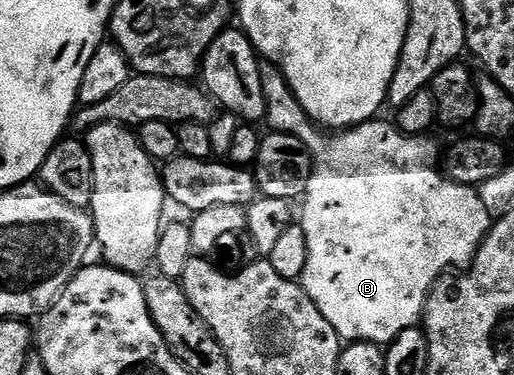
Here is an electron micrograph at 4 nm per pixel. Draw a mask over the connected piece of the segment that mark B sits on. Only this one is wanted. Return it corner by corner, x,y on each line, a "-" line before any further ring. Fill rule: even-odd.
262,61
261,79
263,80
263,96
265,97
264,121
269,122
268,129
278,134
290,134
303,140
303,144
313,157
311,184
307,184
307,192
299,206
299,224
303,228
303,236
307,236
307,252
309,253
307,268
303,268
299,279
301,287
305,289
307,296
311,296
315,308
319,308
319,312
323,312
327,324
331,324
331,328
335,328
342,343
373,342
376,346
388,347
389,343
395,341
399,335
414,329
422,321
429,291
437,282
441,281
443,275
448,271
445,269
448,266
465,268
473,261
483,240
489,235
491,219
487,207
483,205
483,200
477,195
474,187
460,186
459,183
451,181
449,175
443,172
441,167
443,158
440,153
437,155
437,146
432,142
432,137
410,136
397,129
392,121
381,122
382,120
364,122
362,126
354,126
340,132
326,132
315,125
313,119
307,116
307,112
299,104
299,100
295,100
291,88
278,66

